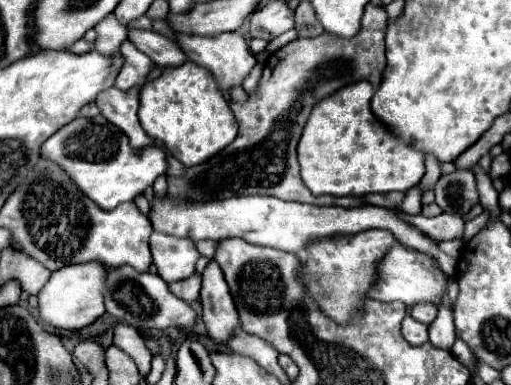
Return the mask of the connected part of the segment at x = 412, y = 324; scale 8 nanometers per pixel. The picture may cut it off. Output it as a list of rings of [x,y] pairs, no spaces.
[[[406,315],[406,319],[402,321],[402,335],[410,345],[422,345],[428,341],[428,327]]]

